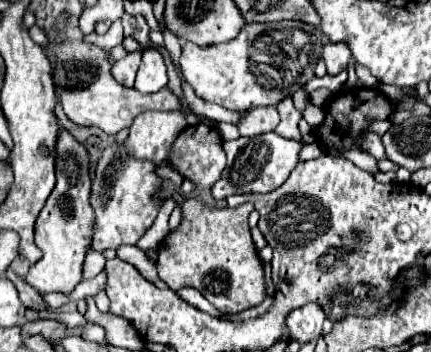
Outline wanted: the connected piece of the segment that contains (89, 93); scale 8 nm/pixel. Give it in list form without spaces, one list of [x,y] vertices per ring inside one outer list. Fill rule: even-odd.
[[[40,26],[30,28],[30,36],[46,50],[54,50],[56,66],[52,68],[52,80],[56,86],[56,96],[62,102],[64,114],[70,118],[70,112],[78,108],[78,126],[96,126],[106,134],[118,134],[122,128],[130,128],[134,118],[146,110],[182,110],[182,104],[168,86],[152,94],[142,94],[135,88],[122,88],[110,74],[112,60],[110,54],[94,44],[80,40],[62,40],[58,46],[48,42],[46,32]]]

